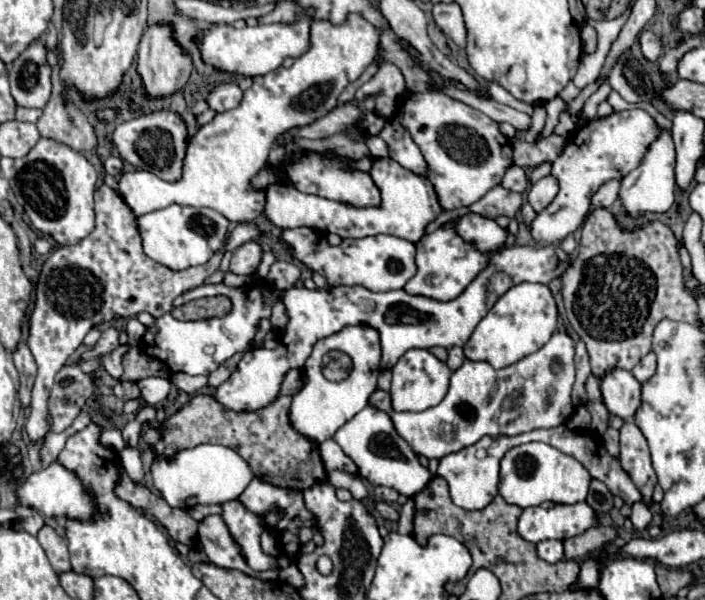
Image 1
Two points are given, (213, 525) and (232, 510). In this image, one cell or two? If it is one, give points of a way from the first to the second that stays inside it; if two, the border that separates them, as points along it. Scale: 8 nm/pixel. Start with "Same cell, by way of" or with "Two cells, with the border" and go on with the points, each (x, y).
Two cells, with the border (222, 514), (231, 535), (233, 535), (233, 539), (241, 547), (241, 553), (243, 553), (243, 557), (249, 564), (249, 567)

